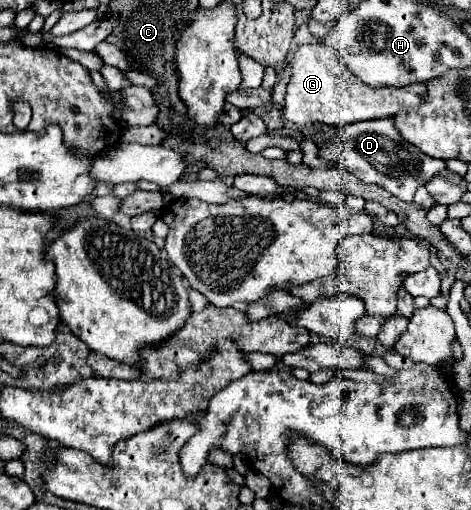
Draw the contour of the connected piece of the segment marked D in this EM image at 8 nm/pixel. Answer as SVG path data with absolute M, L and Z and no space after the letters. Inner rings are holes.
M390 118L356 122L340 134L336 134L336 130L332 128L322 128L316 130L314 142L320 144L318 154L324 160L336 160L340 164L346 164L346 170L356 178L368 184L378 184L404 202L412 202L414 192L446 168L444 160L428 158L428 154L416 150L416 146L408 146L408 142L400 138L400 132Z

